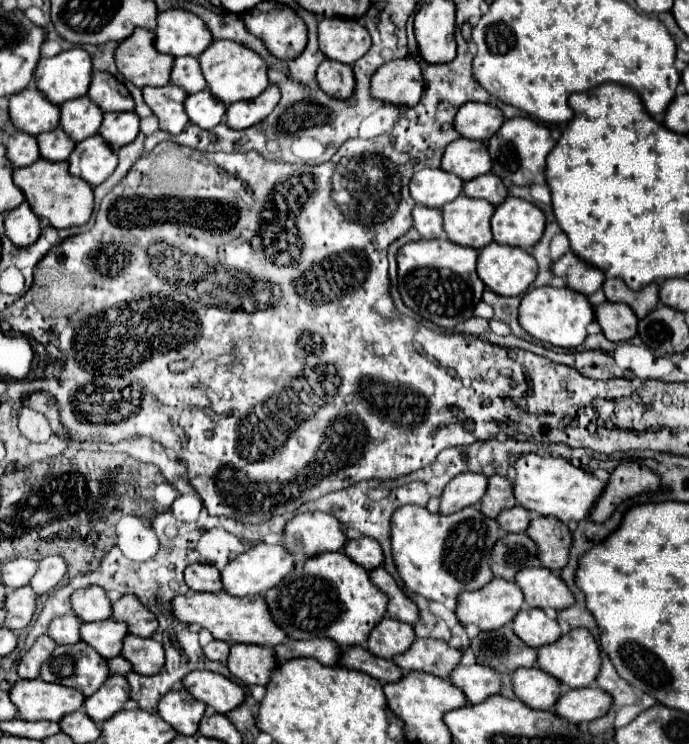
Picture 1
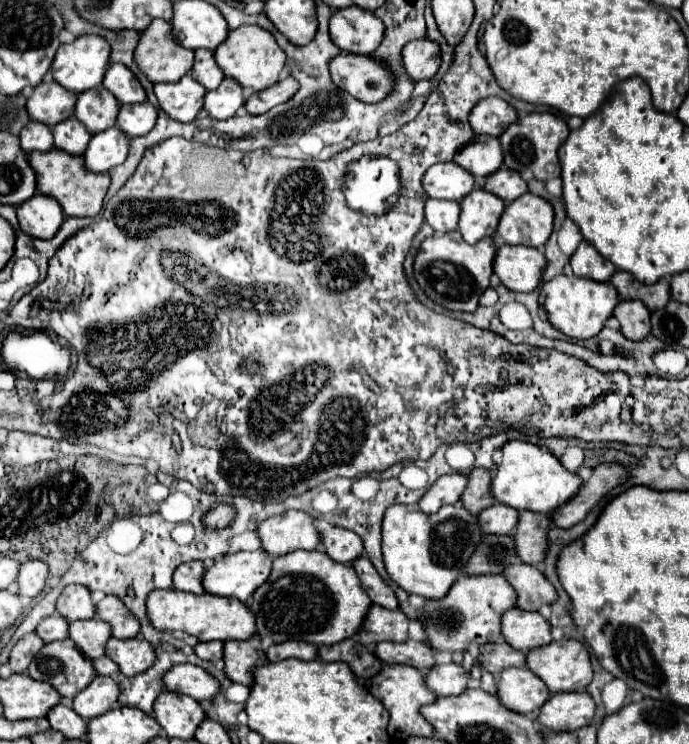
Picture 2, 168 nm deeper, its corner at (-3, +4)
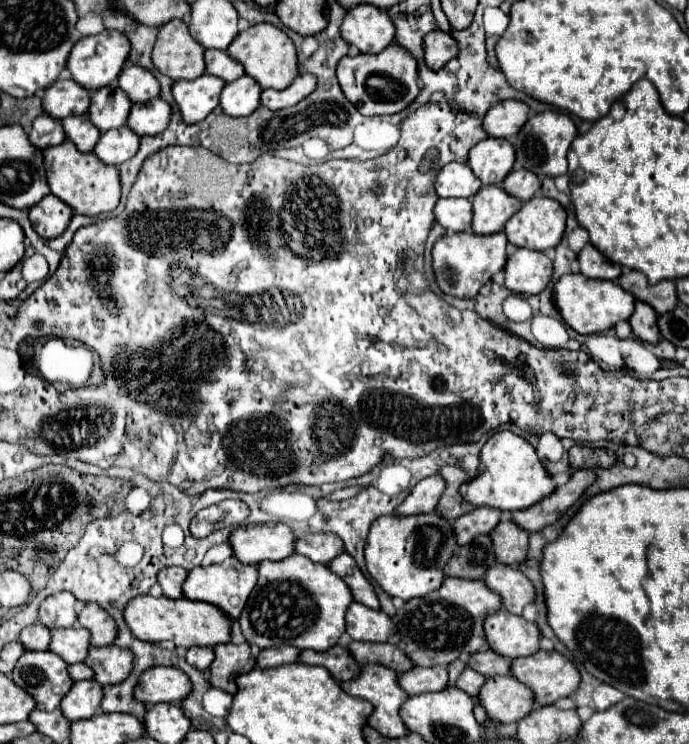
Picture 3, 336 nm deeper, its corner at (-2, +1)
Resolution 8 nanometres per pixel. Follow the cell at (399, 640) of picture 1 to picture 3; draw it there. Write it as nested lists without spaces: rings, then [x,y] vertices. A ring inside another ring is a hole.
[[[352,603],[346,611],[348,635],[354,641],[376,641],[384,643],[396,637],[396,625],[384,611],[374,611],[362,603]]]

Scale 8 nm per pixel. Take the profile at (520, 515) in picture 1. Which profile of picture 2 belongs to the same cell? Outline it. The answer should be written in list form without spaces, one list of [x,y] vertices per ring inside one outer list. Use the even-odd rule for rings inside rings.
[[[493,504],[485,508],[477,520],[479,528],[483,528],[483,534],[511,534],[519,520],[519,512],[505,504]]]

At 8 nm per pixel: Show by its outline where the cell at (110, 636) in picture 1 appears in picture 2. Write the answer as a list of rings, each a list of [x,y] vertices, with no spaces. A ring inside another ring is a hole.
[[[91,618],[69,622],[69,638],[75,642],[79,652],[87,658],[101,658],[105,654],[105,644],[111,638],[111,628],[107,622]]]

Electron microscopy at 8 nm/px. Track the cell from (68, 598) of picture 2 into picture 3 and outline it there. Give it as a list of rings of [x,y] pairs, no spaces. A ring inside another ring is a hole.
[[[62,591],[52,597],[46,597],[40,607],[40,621],[48,629],[72,627],[78,621],[74,605],[76,605],[76,597],[70,591]]]

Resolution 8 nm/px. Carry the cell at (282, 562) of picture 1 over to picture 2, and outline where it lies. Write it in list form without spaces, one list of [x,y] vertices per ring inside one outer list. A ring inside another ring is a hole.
[[[263,550],[225,554],[205,568],[203,588],[209,594],[245,602],[271,574],[271,560]]]

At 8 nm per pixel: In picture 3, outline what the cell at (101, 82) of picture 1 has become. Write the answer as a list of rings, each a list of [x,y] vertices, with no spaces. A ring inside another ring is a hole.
[[[126,65],[118,75],[118,87],[128,95],[132,103],[146,103],[156,99],[160,93],[160,85],[150,71],[138,65]]]

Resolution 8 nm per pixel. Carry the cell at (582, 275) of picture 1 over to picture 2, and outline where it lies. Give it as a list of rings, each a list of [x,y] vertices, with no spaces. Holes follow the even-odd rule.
[[[585,240],[579,244],[575,254],[571,256],[571,268],[573,268],[575,276],[585,276],[585,278],[591,278],[591,280],[597,280],[597,282],[605,282],[617,272],[617,268],[609,260],[605,260]]]

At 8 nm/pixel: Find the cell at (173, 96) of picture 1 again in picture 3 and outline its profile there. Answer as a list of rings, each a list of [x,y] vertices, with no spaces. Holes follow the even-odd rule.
[[[200,75],[194,81],[176,81],[172,85],[172,97],[178,103],[182,119],[186,123],[200,123],[216,107],[224,83],[212,75]]]

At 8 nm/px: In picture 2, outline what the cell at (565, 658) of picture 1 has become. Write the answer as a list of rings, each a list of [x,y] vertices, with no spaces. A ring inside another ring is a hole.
[[[561,638],[557,642],[547,644],[547,646],[539,646],[539,648],[529,650],[527,652],[527,668],[545,682],[545,686],[551,694],[583,692],[585,686],[591,682],[591,676],[593,676],[593,668],[591,668],[587,648],[581,642],[567,640],[567,638]]]

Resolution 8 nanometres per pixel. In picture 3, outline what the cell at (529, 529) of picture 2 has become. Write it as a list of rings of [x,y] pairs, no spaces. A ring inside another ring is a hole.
[[[512,519],[500,521],[498,527],[490,533],[496,549],[496,557],[504,565],[516,565],[526,559],[528,553],[528,531],[518,527]]]

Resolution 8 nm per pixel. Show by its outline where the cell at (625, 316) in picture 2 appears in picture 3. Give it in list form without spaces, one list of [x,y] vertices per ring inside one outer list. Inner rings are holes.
[[[636,301],[634,313],[628,319],[628,323],[632,327],[632,333],[644,343],[658,343],[660,331],[658,331],[658,325],[656,325],[656,317],[658,315],[650,305],[646,305],[642,301]]]

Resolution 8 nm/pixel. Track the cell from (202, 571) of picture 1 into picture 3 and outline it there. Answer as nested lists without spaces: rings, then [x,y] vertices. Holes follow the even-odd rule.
[[[166,567],[166,569],[162,569],[160,575],[158,575],[158,583],[160,583],[164,595],[170,597],[170,599],[180,599],[186,575],[188,575],[188,571],[182,569],[182,567]]]

